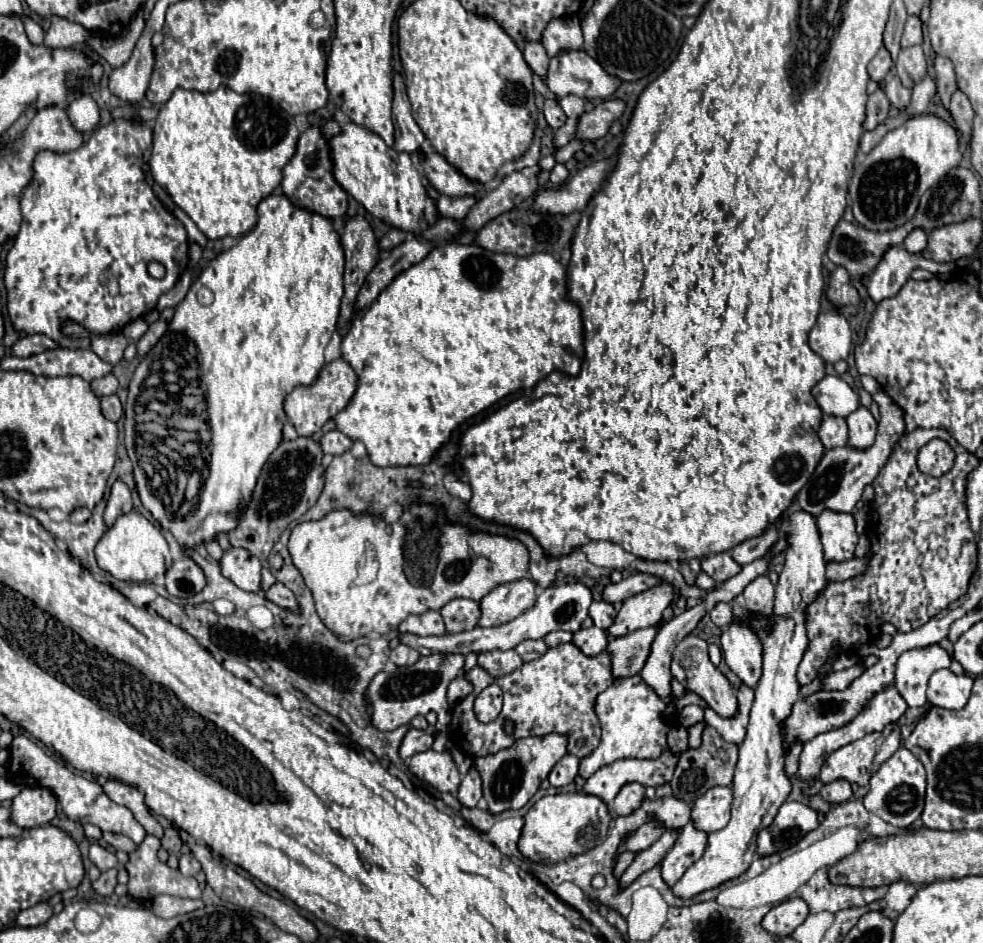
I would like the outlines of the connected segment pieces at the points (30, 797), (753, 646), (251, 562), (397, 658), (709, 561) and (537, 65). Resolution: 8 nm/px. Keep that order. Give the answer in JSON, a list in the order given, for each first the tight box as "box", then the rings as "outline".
[{"box":[12,787,58,827],"outline":[[[24,787],[12,799],[12,821],[22,827],[40,827],[56,817],[58,799],[50,789],[44,787]]]},{"box":[720,623,760,689],"outline":[[[732,623],[720,637],[722,655],[726,665],[742,679],[750,689],[756,689],[760,681],[760,639],[750,627]]]},{"box":[220,547,262,591],"outline":[[[230,547],[220,559],[222,575],[244,591],[260,591],[260,569],[262,563],[258,561],[258,557],[244,549]]]},{"box":[390,643,420,665],"outline":[[[400,643],[400,645],[398,645],[396,649],[392,649],[392,653],[390,653],[390,661],[392,661],[394,665],[412,665],[412,663],[416,663],[416,659],[420,659],[420,653],[418,653],[416,649],[404,645],[404,643]]]},{"box":[702,553,742,585],"outline":[[[730,553],[710,555],[710,557],[706,557],[706,559],[702,561],[702,571],[708,573],[708,575],[716,581],[716,585],[720,585],[720,583],[724,583],[726,579],[738,575],[740,569],[742,569],[742,567],[732,559]]]},{"box":[522,43,548,79],"outline":[[[526,43],[526,45],[522,45],[522,53],[524,53],[524,59],[530,65],[530,69],[538,77],[546,79],[546,73],[548,73],[548,55],[546,55],[544,47],[540,43]]]}]

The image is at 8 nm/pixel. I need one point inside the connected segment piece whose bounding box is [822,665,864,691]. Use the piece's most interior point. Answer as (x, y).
(840, 680)

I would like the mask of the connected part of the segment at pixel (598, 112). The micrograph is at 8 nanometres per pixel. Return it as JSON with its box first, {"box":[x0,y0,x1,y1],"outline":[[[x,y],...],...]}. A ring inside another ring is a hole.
{"box":[578,99,626,141],"outline":[[[608,99],[594,107],[594,111],[584,113],[578,121],[578,137],[584,137],[588,141],[596,141],[598,137],[604,137],[610,131],[610,125],[614,119],[622,117],[626,109],[626,103],[622,99]]]}

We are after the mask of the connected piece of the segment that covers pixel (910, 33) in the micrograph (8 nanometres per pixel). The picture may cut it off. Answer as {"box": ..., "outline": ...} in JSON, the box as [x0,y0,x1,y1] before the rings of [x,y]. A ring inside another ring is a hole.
{"box":[902,15,922,47],"outline":[[[916,15],[908,17],[906,27],[904,27],[904,35],[902,35],[902,47],[912,47],[912,45],[920,45],[922,43],[922,23]]]}

